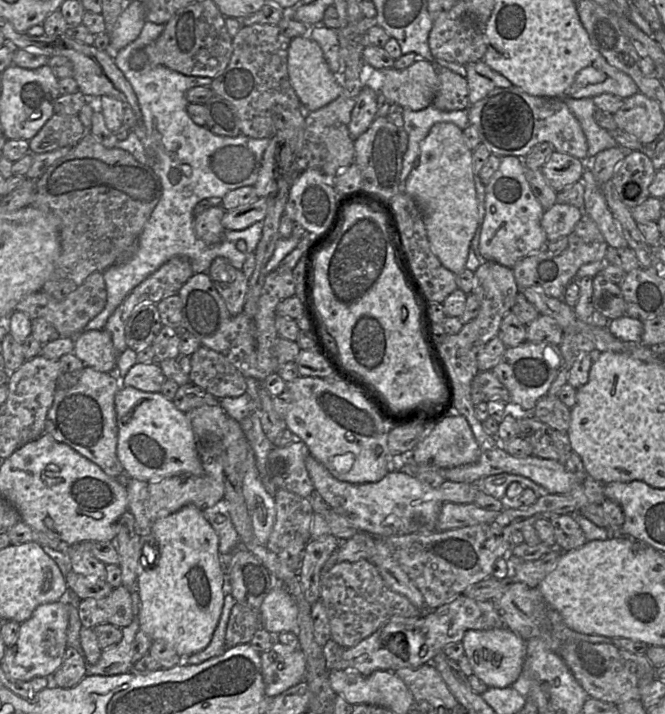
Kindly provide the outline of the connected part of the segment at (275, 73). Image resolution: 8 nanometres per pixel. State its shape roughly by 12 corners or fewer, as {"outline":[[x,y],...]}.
{"outline":[[277,25],[241,27],[212,79],[241,134],[271,139],[273,107],[302,108]]}

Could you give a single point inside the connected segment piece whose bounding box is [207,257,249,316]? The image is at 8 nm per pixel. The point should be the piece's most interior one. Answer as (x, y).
(231, 283)

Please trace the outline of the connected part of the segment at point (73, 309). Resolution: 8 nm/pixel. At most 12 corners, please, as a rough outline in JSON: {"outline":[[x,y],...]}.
{"outline":[[102,272],[63,300],[42,291],[15,309],[76,337],[105,307]]}

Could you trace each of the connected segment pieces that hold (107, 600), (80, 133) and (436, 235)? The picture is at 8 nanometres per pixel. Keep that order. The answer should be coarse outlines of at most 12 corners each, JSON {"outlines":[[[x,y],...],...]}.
{"outlines":[[[123,585],[105,598],[81,600],[86,628],[124,628],[133,620],[131,593]],[[53,114],[29,140],[41,154],[75,146],[85,135],[78,115]],[[434,124],[404,185],[458,275],[478,227],[473,151]]]}

